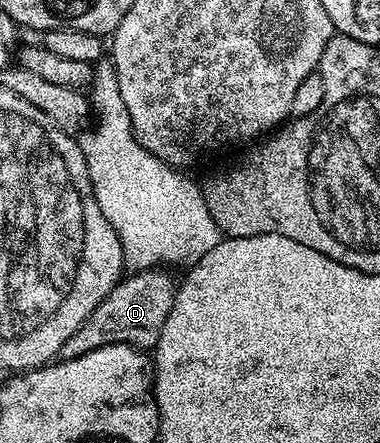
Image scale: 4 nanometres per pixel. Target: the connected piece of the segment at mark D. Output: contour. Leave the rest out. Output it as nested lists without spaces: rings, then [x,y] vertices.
[[[165,268],[141,269],[123,276],[113,291],[92,311],[92,315],[64,343],[61,356],[63,358],[79,357],[88,351],[96,351],[96,347],[105,345],[132,345],[143,351],[153,350],[160,339],[160,331],[164,331],[164,323],[168,323],[168,311],[172,311],[172,303],[176,292],[176,281],[169,277]]]

